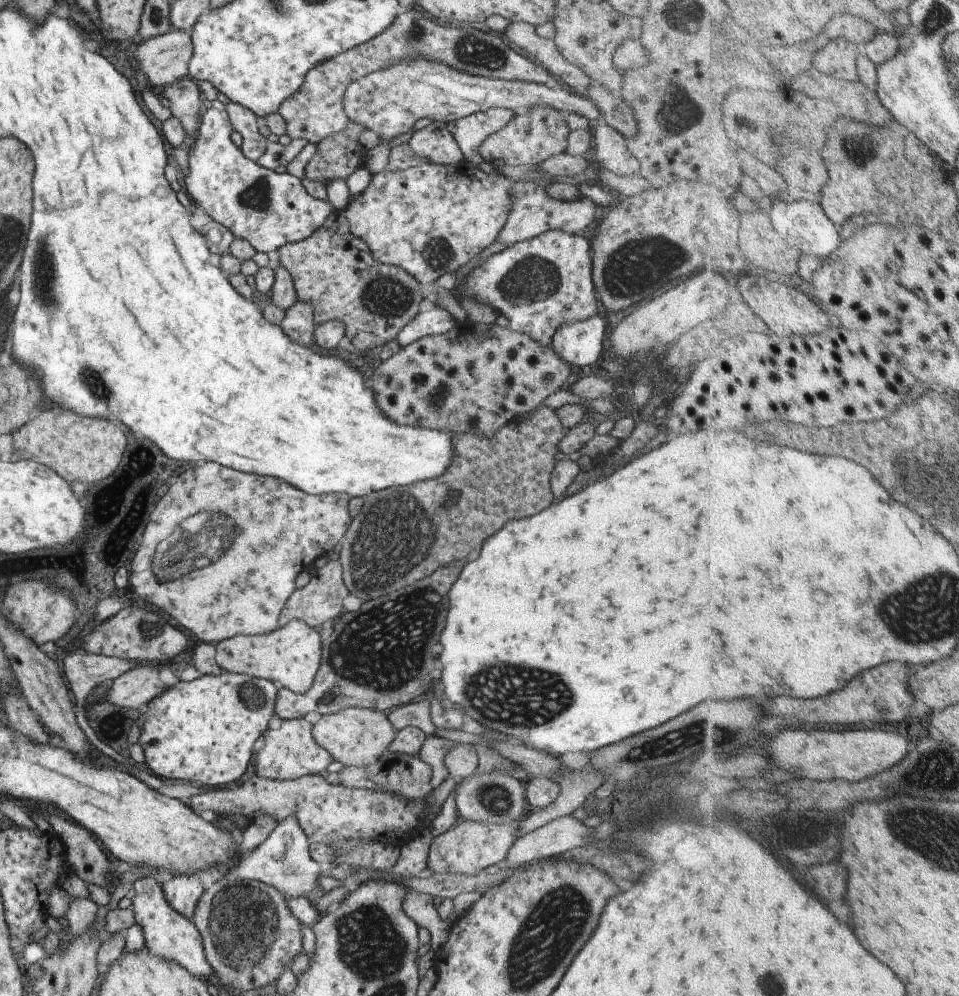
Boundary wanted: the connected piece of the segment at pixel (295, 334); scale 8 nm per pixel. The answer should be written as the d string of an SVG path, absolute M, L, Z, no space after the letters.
M295 300L284 312L283 320L278 325L291 341L305 348L311 348L309 344L313 340L314 322L310 305Z

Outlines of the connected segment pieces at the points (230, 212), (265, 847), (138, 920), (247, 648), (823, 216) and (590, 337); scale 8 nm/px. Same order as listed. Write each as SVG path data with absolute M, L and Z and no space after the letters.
M211 101L209 109L201 111L196 137L192 145L186 147L187 173L184 177L179 177L182 190L186 192L191 203L197 205L209 218L229 230L235 239L246 240L255 252L277 250L285 243L296 243L313 235L330 212L337 209L332 208L327 200L312 198L296 177L286 172L275 173L271 169L263 168L256 162L246 159L229 139L231 130L232 126L226 108L219 101Z
M287 817L272 829L265 840L233 864L225 875L262 882L282 892L287 899L307 897L320 890L317 880L327 873L326 868L313 861L307 854L308 843L294 817Z
M150 874L137 878L130 891L131 911L134 916L134 923L141 928L143 934L143 950L151 956L159 957L166 961L175 961L189 974L201 979L210 979L212 967L207 964L204 952L202 951L201 935L197 932L195 925L175 912L167 904L158 876Z
M291 619L282 627L262 635L235 635L219 641L214 645L214 659L223 671L277 682L291 693L301 695L314 681L321 662L321 645L317 629L299 619Z
M793 198L793 202L785 202L785 200L779 200L775 204L775 208L771 210L771 224L781 238L786 241L788 238L791 240L799 240L803 252L809 255L817 256L823 260L828 258L828 254L835 252L843 244L843 236L838 226L829 218L829 215L823 210L823 206L819 202L817 204L811 204L811 201L797 202L799 198Z
M598 315L585 321L567 321L553 333L551 350L574 370L596 364L603 348L605 326Z

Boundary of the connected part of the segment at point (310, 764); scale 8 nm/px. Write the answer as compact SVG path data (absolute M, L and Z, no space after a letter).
M299 717L282 721L276 730L265 730L263 744L257 747L255 774L266 779L290 781L305 775L325 773L332 756L312 739L310 726L309 722Z

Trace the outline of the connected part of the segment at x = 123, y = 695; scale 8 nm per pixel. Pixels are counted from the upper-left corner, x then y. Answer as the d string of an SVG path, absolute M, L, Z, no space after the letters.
M137 664L113 679L106 701L127 710L142 710L168 687L159 679L159 666Z

